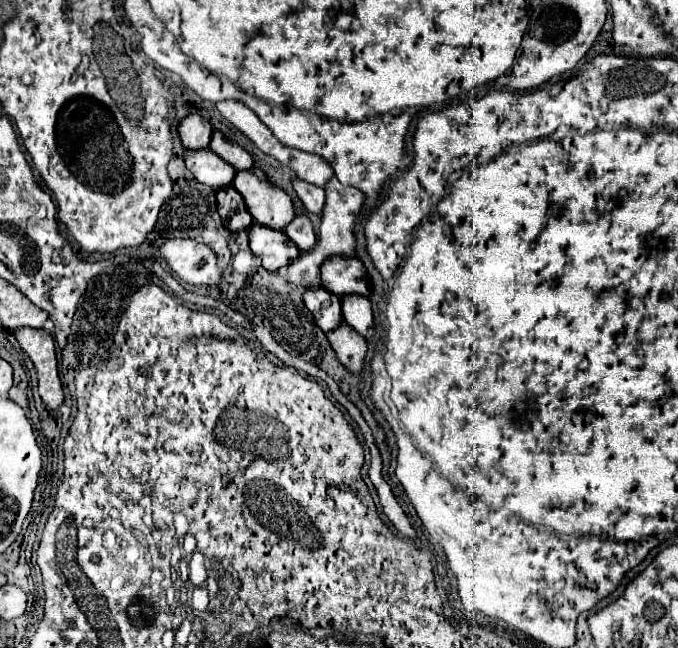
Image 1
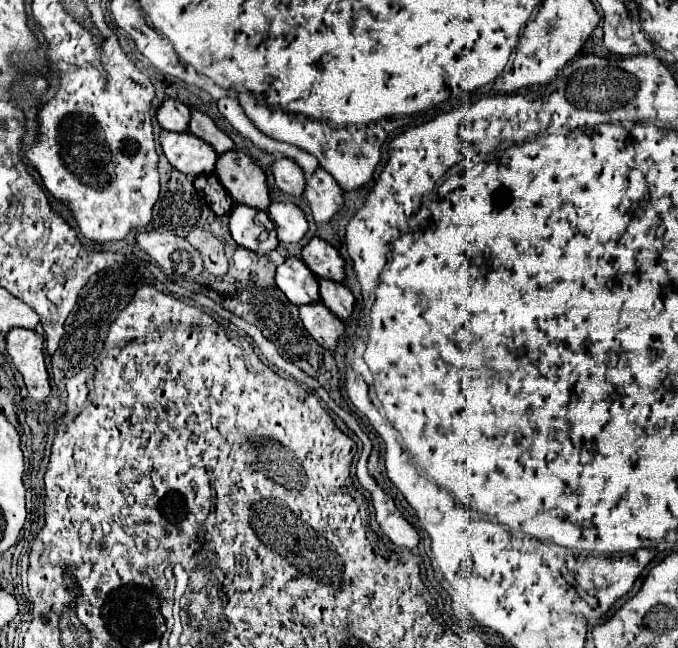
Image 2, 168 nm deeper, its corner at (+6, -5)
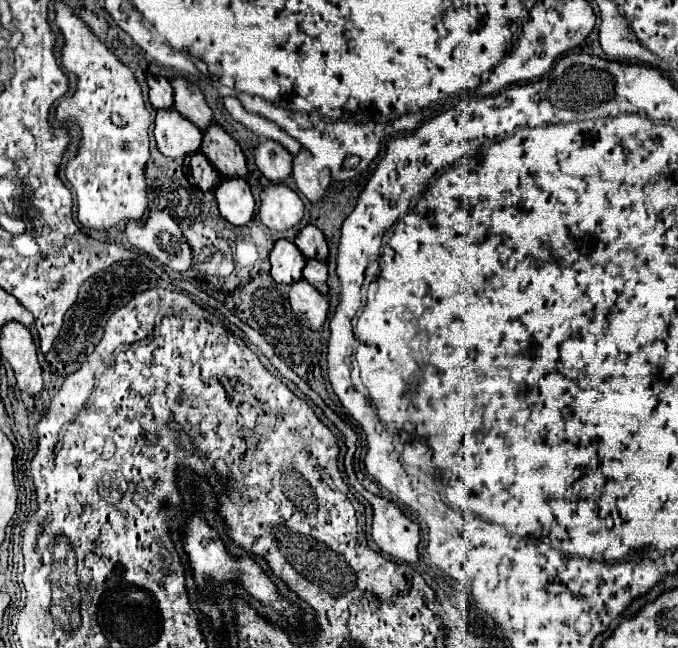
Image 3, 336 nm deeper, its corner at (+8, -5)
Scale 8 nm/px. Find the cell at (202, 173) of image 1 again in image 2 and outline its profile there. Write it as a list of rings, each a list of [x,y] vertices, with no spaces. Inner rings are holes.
[[[161,131],[161,147],[169,163],[191,179],[215,171],[217,153],[191,133]]]

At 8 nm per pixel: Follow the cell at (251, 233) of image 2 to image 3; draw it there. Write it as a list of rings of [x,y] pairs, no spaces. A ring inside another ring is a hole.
[[[221,179],[213,189],[221,215],[233,225],[247,225],[253,217],[255,201],[245,179]]]

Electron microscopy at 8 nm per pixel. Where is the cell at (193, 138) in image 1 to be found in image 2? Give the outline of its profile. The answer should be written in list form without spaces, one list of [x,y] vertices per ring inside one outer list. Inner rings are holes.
[[[165,99],[165,103],[157,111],[157,121],[165,131],[187,133],[191,119],[191,109],[175,99]]]

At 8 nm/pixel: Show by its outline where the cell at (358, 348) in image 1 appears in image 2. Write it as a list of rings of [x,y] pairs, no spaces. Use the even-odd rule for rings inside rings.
[[[323,303],[301,305],[299,311],[301,311],[301,321],[305,323],[305,329],[311,333],[311,337],[323,349],[335,351],[337,345],[339,345],[339,339],[345,333],[343,321],[339,321]]]

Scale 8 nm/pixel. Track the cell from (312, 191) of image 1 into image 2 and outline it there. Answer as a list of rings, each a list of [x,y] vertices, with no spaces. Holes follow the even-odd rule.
[[[277,159],[273,163],[273,173],[275,173],[277,187],[285,195],[303,197],[303,193],[305,193],[305,175],[297,167],[295,161],[291,161],[291,159]]]

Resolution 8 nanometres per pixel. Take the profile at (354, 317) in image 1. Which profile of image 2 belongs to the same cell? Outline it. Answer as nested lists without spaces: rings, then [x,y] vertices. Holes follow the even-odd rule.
[[[319,279],[319,295],[325,307],[333,311],[333,315],[337,315],[341,321],[351,319],[353,309],[355,309],[355,297],[345,285],[333,283],[327,279]]]

